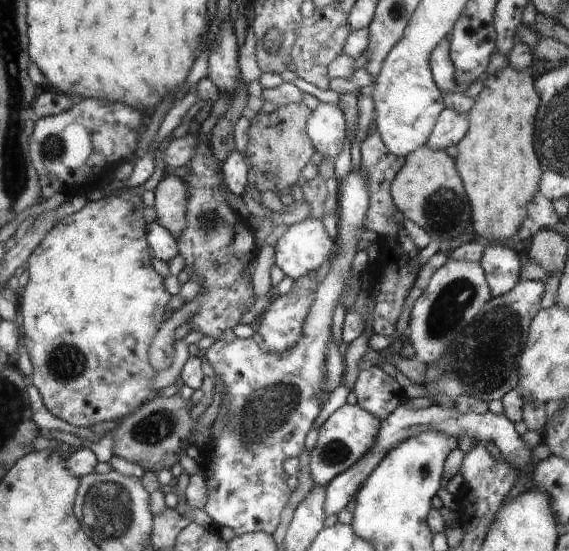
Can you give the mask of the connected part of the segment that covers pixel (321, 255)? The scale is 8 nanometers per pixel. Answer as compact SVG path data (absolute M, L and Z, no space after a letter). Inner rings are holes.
M307 216L294 223L275 243L275 265L286 278L301 279L312 274L323 259L333 251L333 241L325 233L321 217Z

